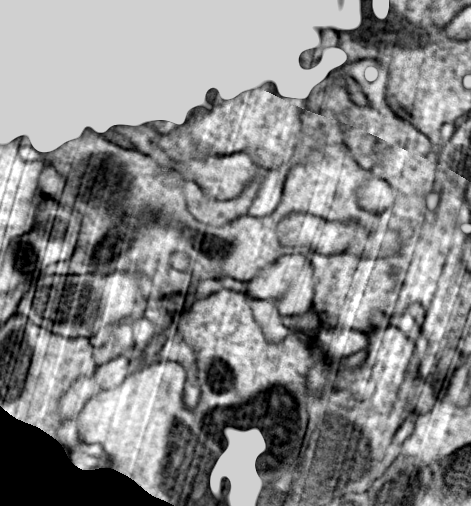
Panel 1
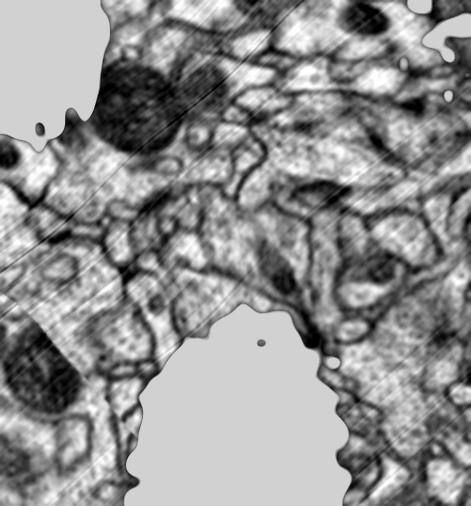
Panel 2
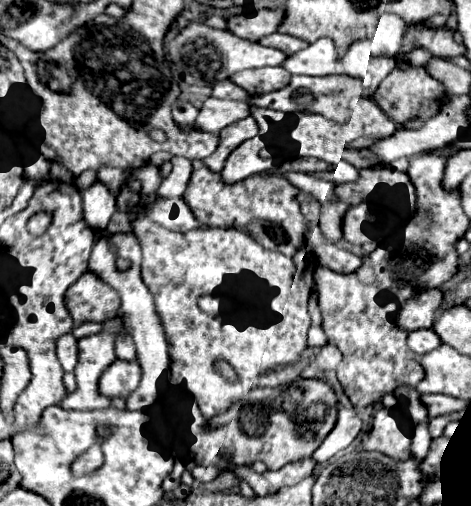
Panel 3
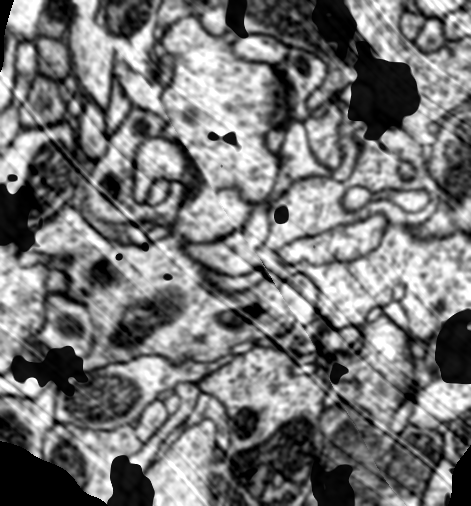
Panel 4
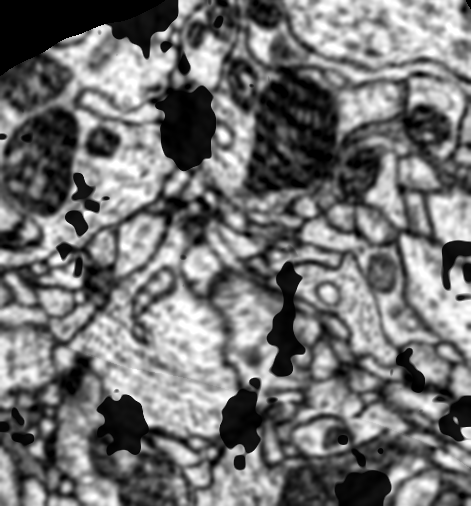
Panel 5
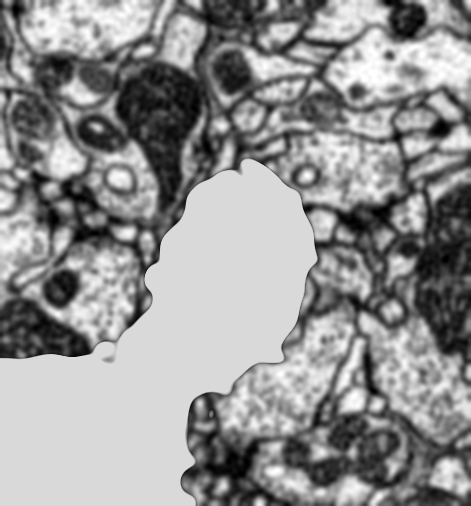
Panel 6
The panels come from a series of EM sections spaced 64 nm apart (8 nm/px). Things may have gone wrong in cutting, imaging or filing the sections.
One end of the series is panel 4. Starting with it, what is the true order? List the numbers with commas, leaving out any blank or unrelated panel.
4, 1, 6, 5, 3, 2

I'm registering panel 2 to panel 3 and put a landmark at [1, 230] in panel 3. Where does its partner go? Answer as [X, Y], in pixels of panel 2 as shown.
[23, 278]

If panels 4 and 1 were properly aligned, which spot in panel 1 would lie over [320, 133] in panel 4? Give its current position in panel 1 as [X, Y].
[319, 104]

